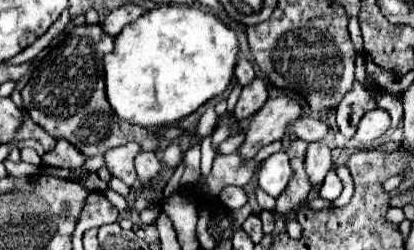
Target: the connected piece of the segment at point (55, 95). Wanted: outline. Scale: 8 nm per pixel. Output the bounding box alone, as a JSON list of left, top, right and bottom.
[21,25,159,155]

